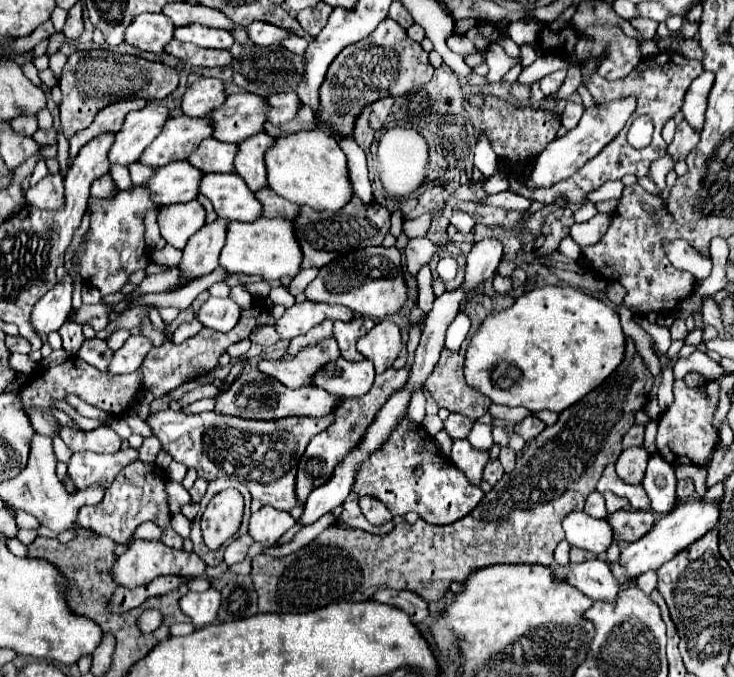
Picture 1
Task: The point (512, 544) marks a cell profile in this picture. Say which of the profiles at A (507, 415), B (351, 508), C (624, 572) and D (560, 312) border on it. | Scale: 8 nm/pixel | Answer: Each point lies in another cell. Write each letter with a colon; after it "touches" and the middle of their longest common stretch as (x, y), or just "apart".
A: apart
B: touches (365, 530)
C: apart
D: touches (602, 381)

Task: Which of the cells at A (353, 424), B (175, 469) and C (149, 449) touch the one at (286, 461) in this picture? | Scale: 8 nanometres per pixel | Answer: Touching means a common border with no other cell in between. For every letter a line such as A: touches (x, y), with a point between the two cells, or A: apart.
A: touches (302, 455)
B: touches (182, 463)
C: touches (158, 440)

